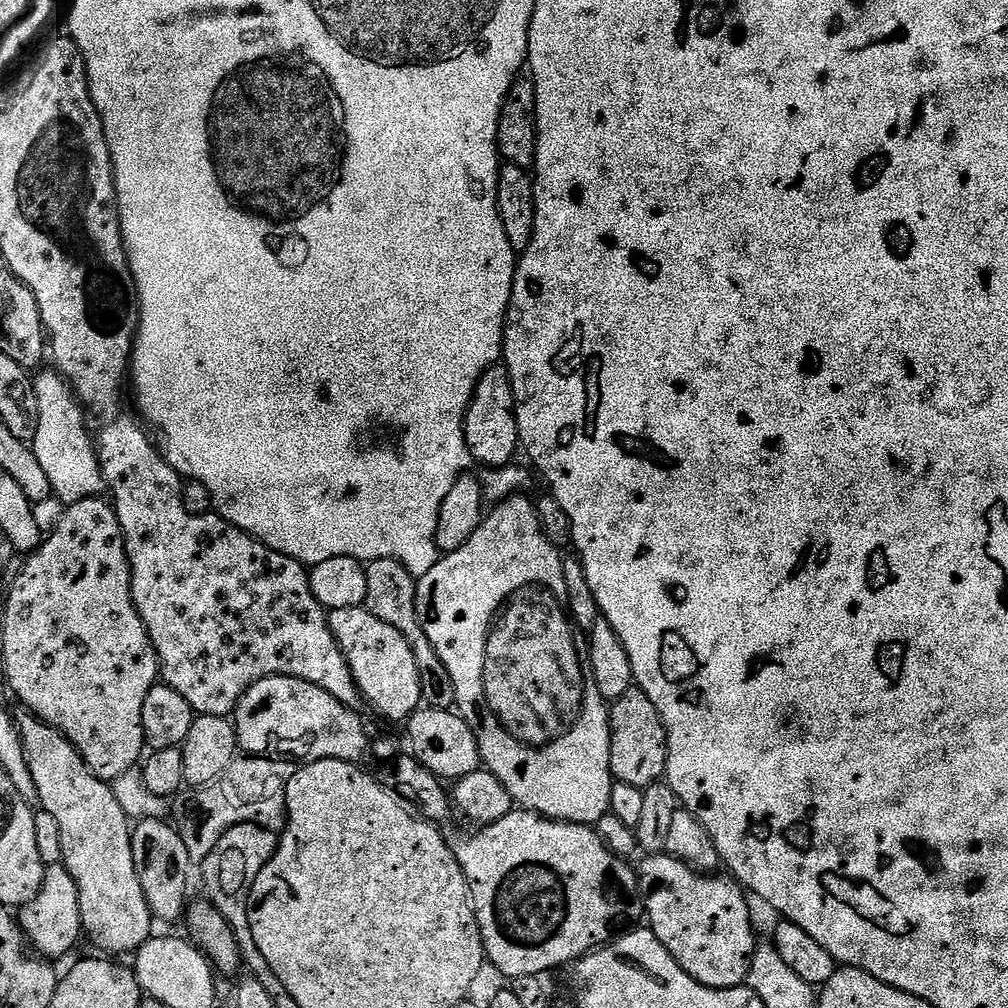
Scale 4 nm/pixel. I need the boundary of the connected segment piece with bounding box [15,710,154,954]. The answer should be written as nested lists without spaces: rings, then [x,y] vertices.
[[[20,710],[15,713],[16,725],[22,734],[22,742],[26,750],[26,763],[30,766],[30,774],[34,774],[34,786],[38,786],[38,798],[40,799],[39,807],[43,811],[54,814],[54,819],[58,821],[58,826],[62,829],[62,854],[64,859],[62,861],[66,870],[70,870],[70,874],[74,878],[74,882],[78,886],[80,894],[80,913],[82,914],[82,932],[85,937],[88,936],[101,948],[101,953],[112,954],[108,952],[128,952],[128,954],[135,953],[137,948],[140,948],[153,935],[154,917],[150,906],[146,902],[146,894],[142,894],[142,882],[138,882],[138,870],[134,870],[134,854],[132,853],[132,834],[130,831],[130,819],[122,810],[122,806],[118,804],[118,800],[112,793],[111,787],[105,781],[99,780],[93,772],[86,766],[86,762],[80,757],[80,751],[71,744],[69,740],[56,728],[51,728],[49,724],[40,720],[33,712],[27,710]]]

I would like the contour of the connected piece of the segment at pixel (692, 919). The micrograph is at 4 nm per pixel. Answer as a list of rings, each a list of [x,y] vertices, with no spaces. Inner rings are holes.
[[[667,854],[643,858],[638,864],[642,908],[646,916],[648,912],[647,923],[658,942],[699,984],[708,988],[741,987],[748,979],[758,943],[745,889],[727,875],[705,874]]]

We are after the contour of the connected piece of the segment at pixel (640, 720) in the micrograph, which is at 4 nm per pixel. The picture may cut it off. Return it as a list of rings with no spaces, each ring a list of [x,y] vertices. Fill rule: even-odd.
[[[634,686],[611,705],[610,723],[610,766],[613,777],[619,783],[641,790],[649,784],[657,783],[668,770],[668,731],[664,729],[654,702],[650,702],[650,698],[641,688]]]

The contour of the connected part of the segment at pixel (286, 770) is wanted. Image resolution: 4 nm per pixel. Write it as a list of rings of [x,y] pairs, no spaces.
[[[237,755],[217,780],[189,791],[189,796],[174,808],[174,827],[186,842],[186,854],[194,862],[203,862],[214,850],[222,836],[240,823],[280,830],[288,819],[286,790],[297,765],[288,758]]]

